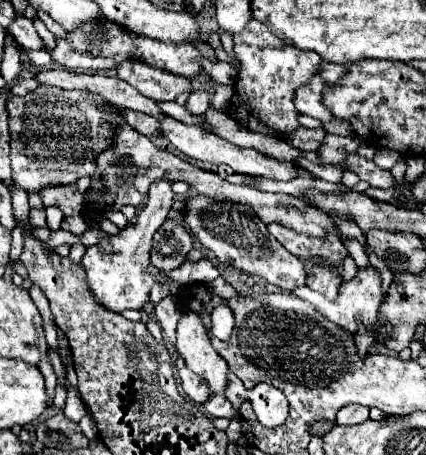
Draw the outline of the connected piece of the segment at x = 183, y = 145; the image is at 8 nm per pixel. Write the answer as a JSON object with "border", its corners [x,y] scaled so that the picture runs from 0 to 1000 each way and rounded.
{"border":[[[390,255],[385,264],[376,264],[376,277],[390,295],[390,303],[404,312],[404,321],[413,330],[423,330],[427,338],[437,338],[441,347],[455,347],[455,352],[469,352],[469,356],[493,356],[493,360],[535,360],[549,369],[549,378],[563,378],[563,382],[606,382],[606,387],[624,387],[624,391],[638,391],[638,396],[690,396],[700,391],[700,369],[676,356],[676,352],[653,352],[653,347],[638,347],[629,338],[615,338],[596,325],[568,325],[568,321],[554,321],[545,312],[531,312],[521,308],[516,299],[507,295],[484,295],[479,286],[460,281],[460,277],[437,277],[399,255]]]}

